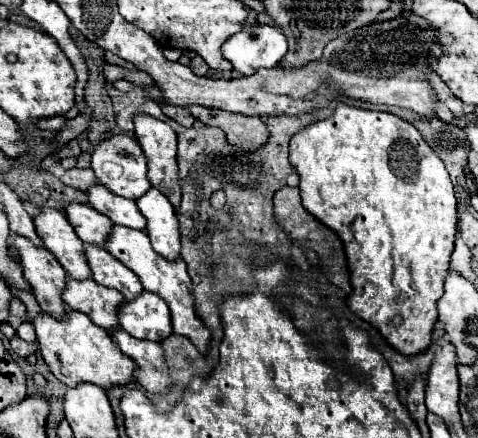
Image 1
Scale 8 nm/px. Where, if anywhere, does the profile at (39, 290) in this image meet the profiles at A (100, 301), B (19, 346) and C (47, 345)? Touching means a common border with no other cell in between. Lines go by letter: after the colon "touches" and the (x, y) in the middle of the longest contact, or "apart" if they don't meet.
A: touches (61, 295)
B: apart
C: touches (55, 317)

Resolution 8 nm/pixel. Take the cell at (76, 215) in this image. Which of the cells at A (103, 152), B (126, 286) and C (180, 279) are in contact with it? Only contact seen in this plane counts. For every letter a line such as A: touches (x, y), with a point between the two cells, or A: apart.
A: apart
B: touches (95, 245)
C: touches (108, 236)

